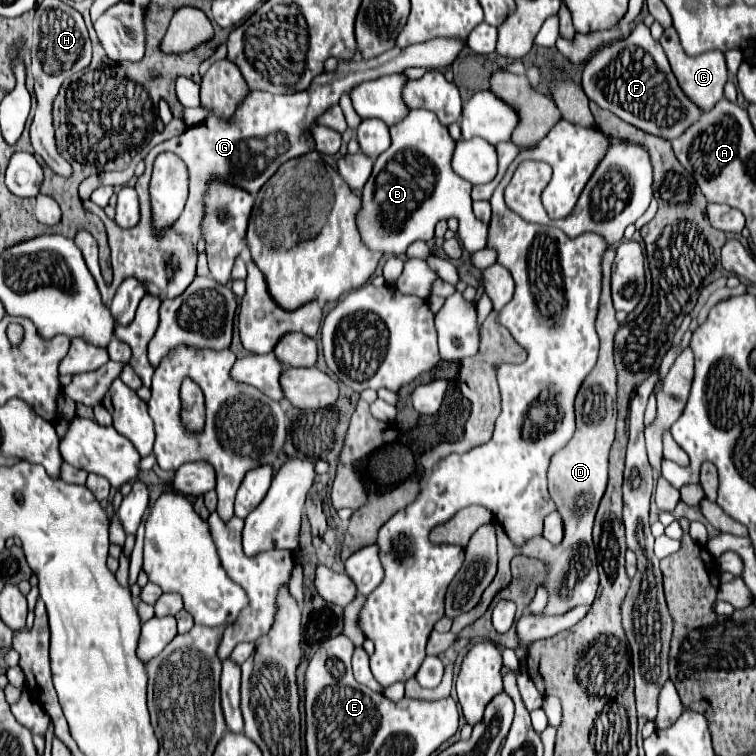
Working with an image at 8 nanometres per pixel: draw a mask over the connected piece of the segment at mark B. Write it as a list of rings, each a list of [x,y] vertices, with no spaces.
[[[414,109],[404,121],[390,127],[390,135],[392,145],[374,161],[372,175],[362,191],[362,211],[358,215],[362,241],[372,251],[402,255],[414,241],[430,241],[440,219],[456,217],[463,248],[470,253],[484,249],[488,245],[488,225],[472,213],[472,185],[454,175],[450,167],[454,139],[448,129],[438,123],[432,111]]]

